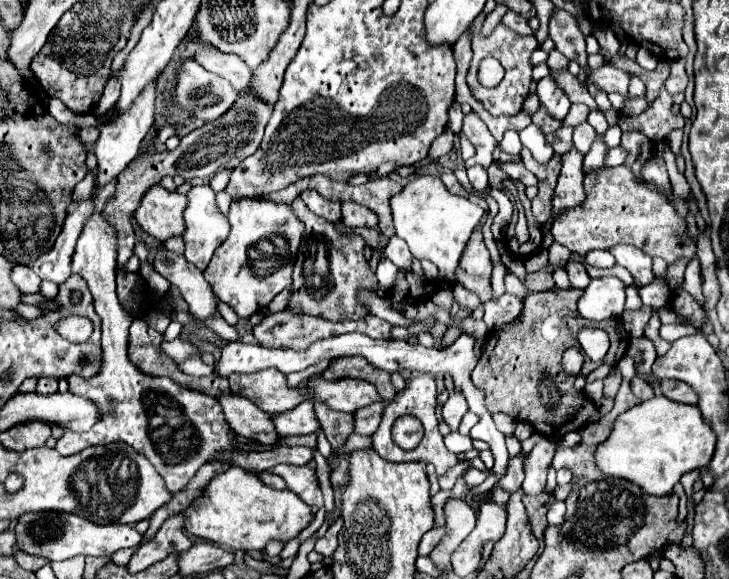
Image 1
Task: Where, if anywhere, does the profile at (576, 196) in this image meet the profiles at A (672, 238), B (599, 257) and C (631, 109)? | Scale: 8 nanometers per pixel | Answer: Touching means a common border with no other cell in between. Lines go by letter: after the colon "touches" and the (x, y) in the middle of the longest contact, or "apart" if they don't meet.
A: touches (579, 203)
B: apart
C: apart

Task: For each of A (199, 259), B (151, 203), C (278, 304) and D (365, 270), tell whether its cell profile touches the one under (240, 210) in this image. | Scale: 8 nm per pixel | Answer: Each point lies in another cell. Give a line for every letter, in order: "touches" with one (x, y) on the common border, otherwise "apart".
A: touches (220, 244)
B: apart
C: touches (276, 296)
D: touches (301, 240)

